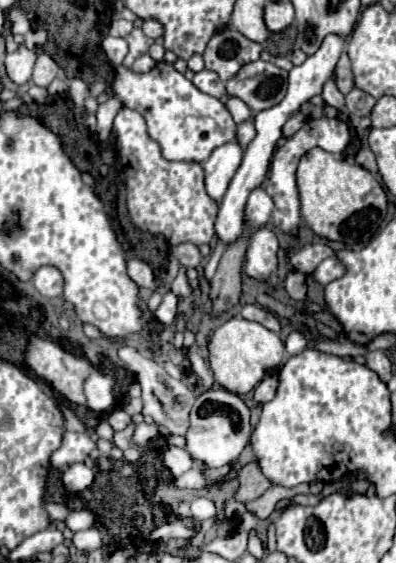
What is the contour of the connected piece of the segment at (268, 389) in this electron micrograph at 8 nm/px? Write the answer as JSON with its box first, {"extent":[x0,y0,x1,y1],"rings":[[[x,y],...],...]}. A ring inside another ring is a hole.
{"extent":[253,375,277,403],"rings":[[[267,375],[267,377],[255,387],[253,399],[255,399],[257,403],[267,403],[267,401],[271,401],[271,399],[275,397],[275,393],[277,393],[277,377]]]}

